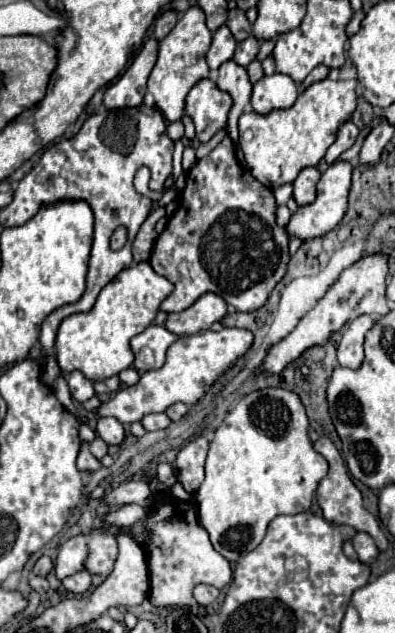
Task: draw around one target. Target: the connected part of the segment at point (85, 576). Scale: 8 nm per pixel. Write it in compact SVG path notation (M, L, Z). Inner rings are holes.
M83 569L83 571L79 571L79 573L75 573L75 575L67 577L67 579L63 579L63 585L69 591L73 591L73 593L85 593L89 589L89 585L91 585L91 575L89 575L87 569Z

